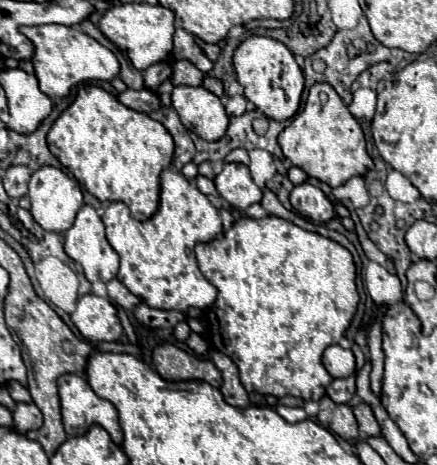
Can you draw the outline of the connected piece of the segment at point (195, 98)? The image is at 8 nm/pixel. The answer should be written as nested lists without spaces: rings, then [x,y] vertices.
[[[175,86],[173,108],[183,126],[207,142],[221,140],[229,126],[229,116],[221,100],[203,86]]]

